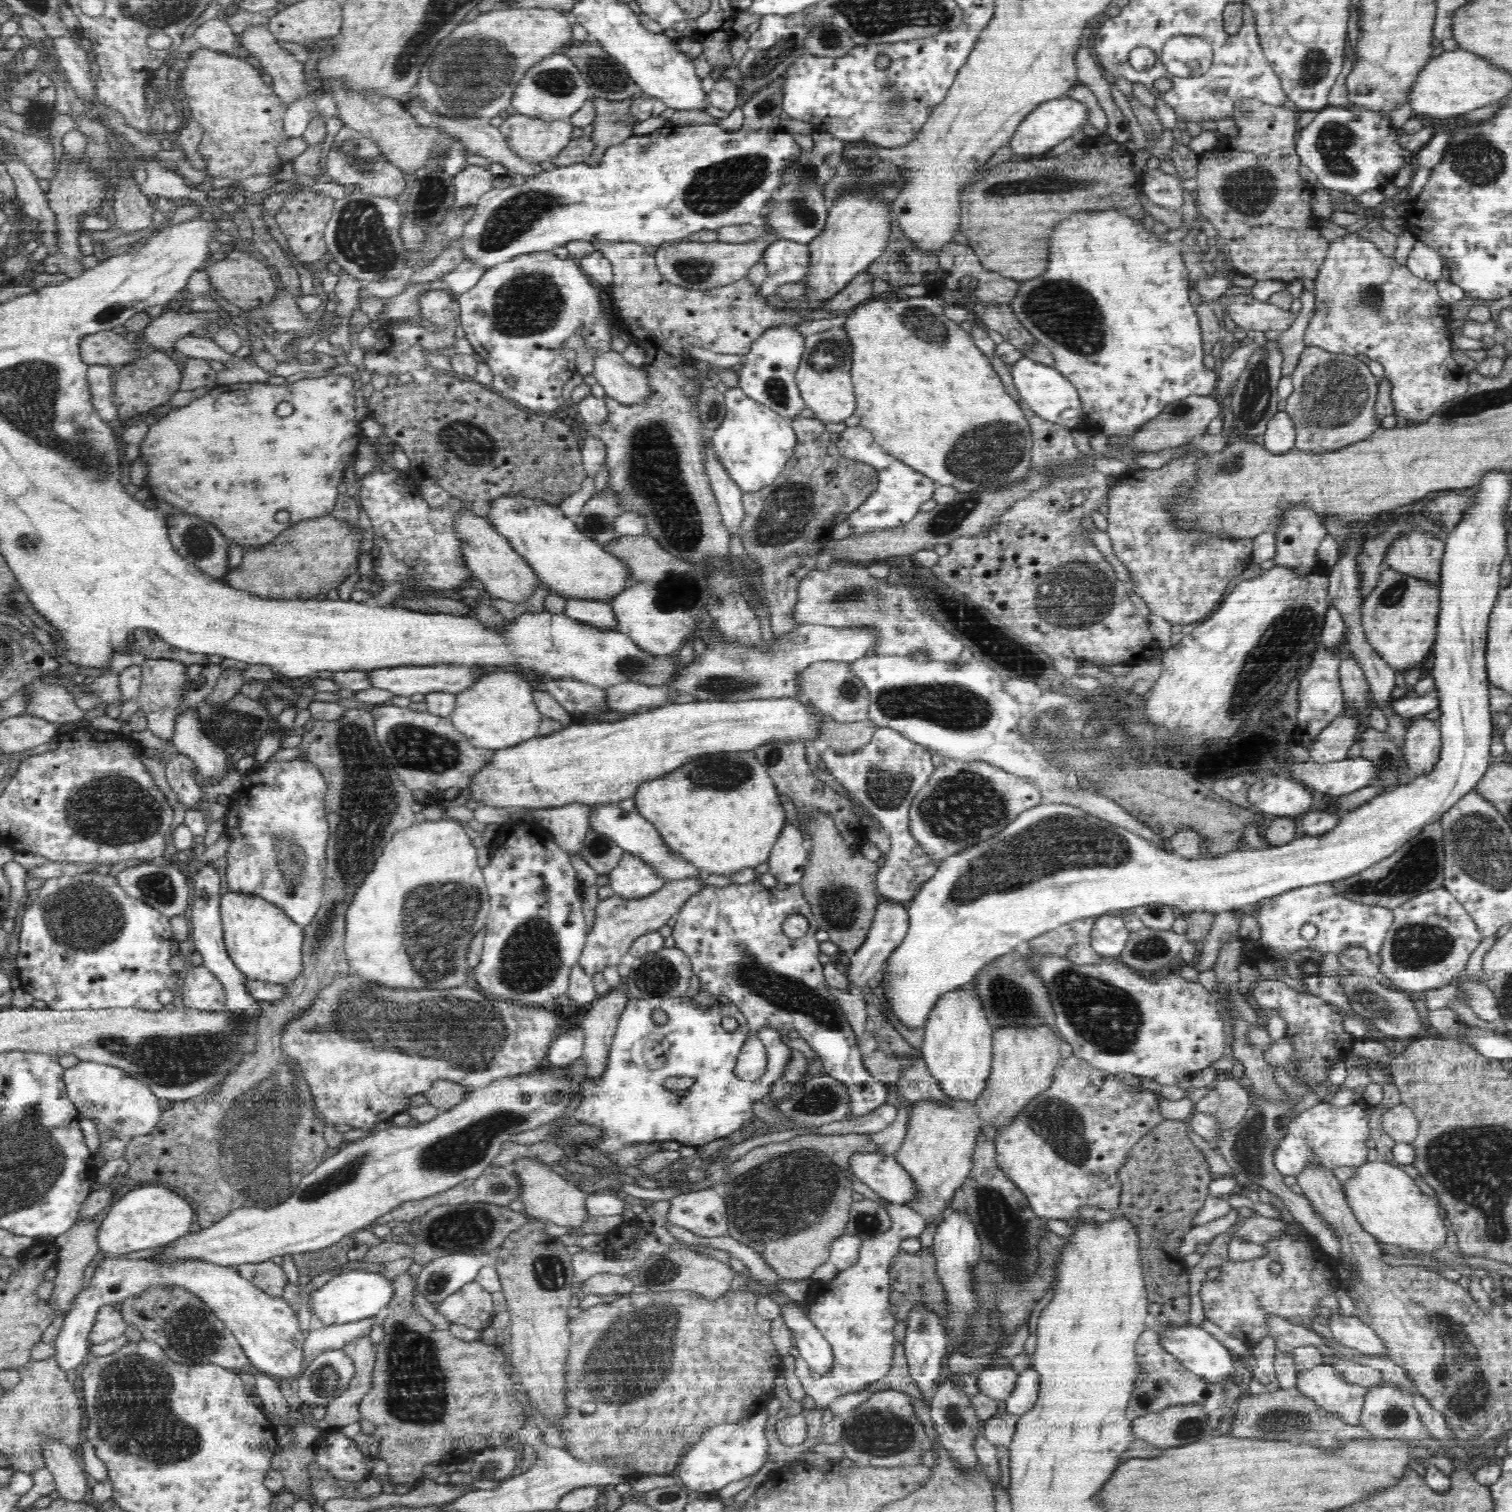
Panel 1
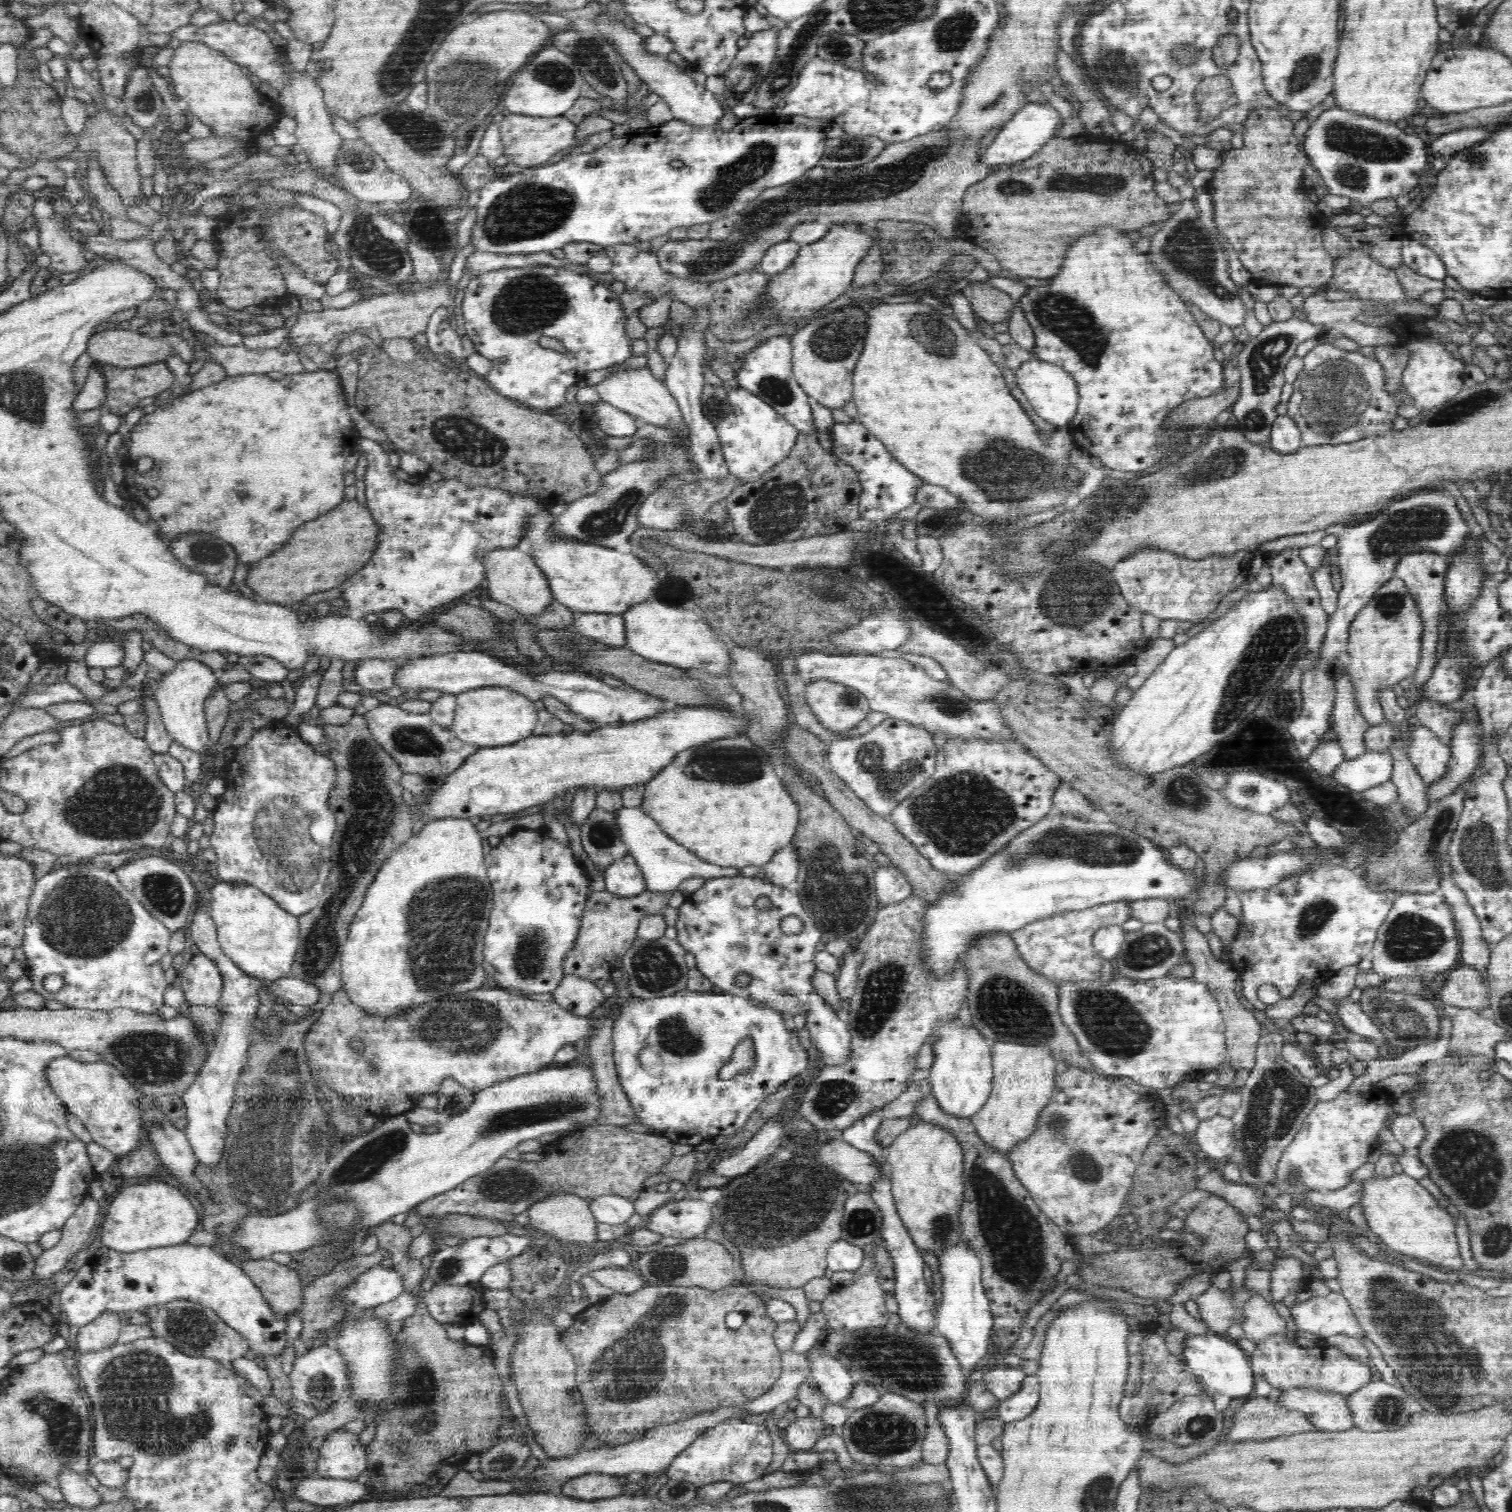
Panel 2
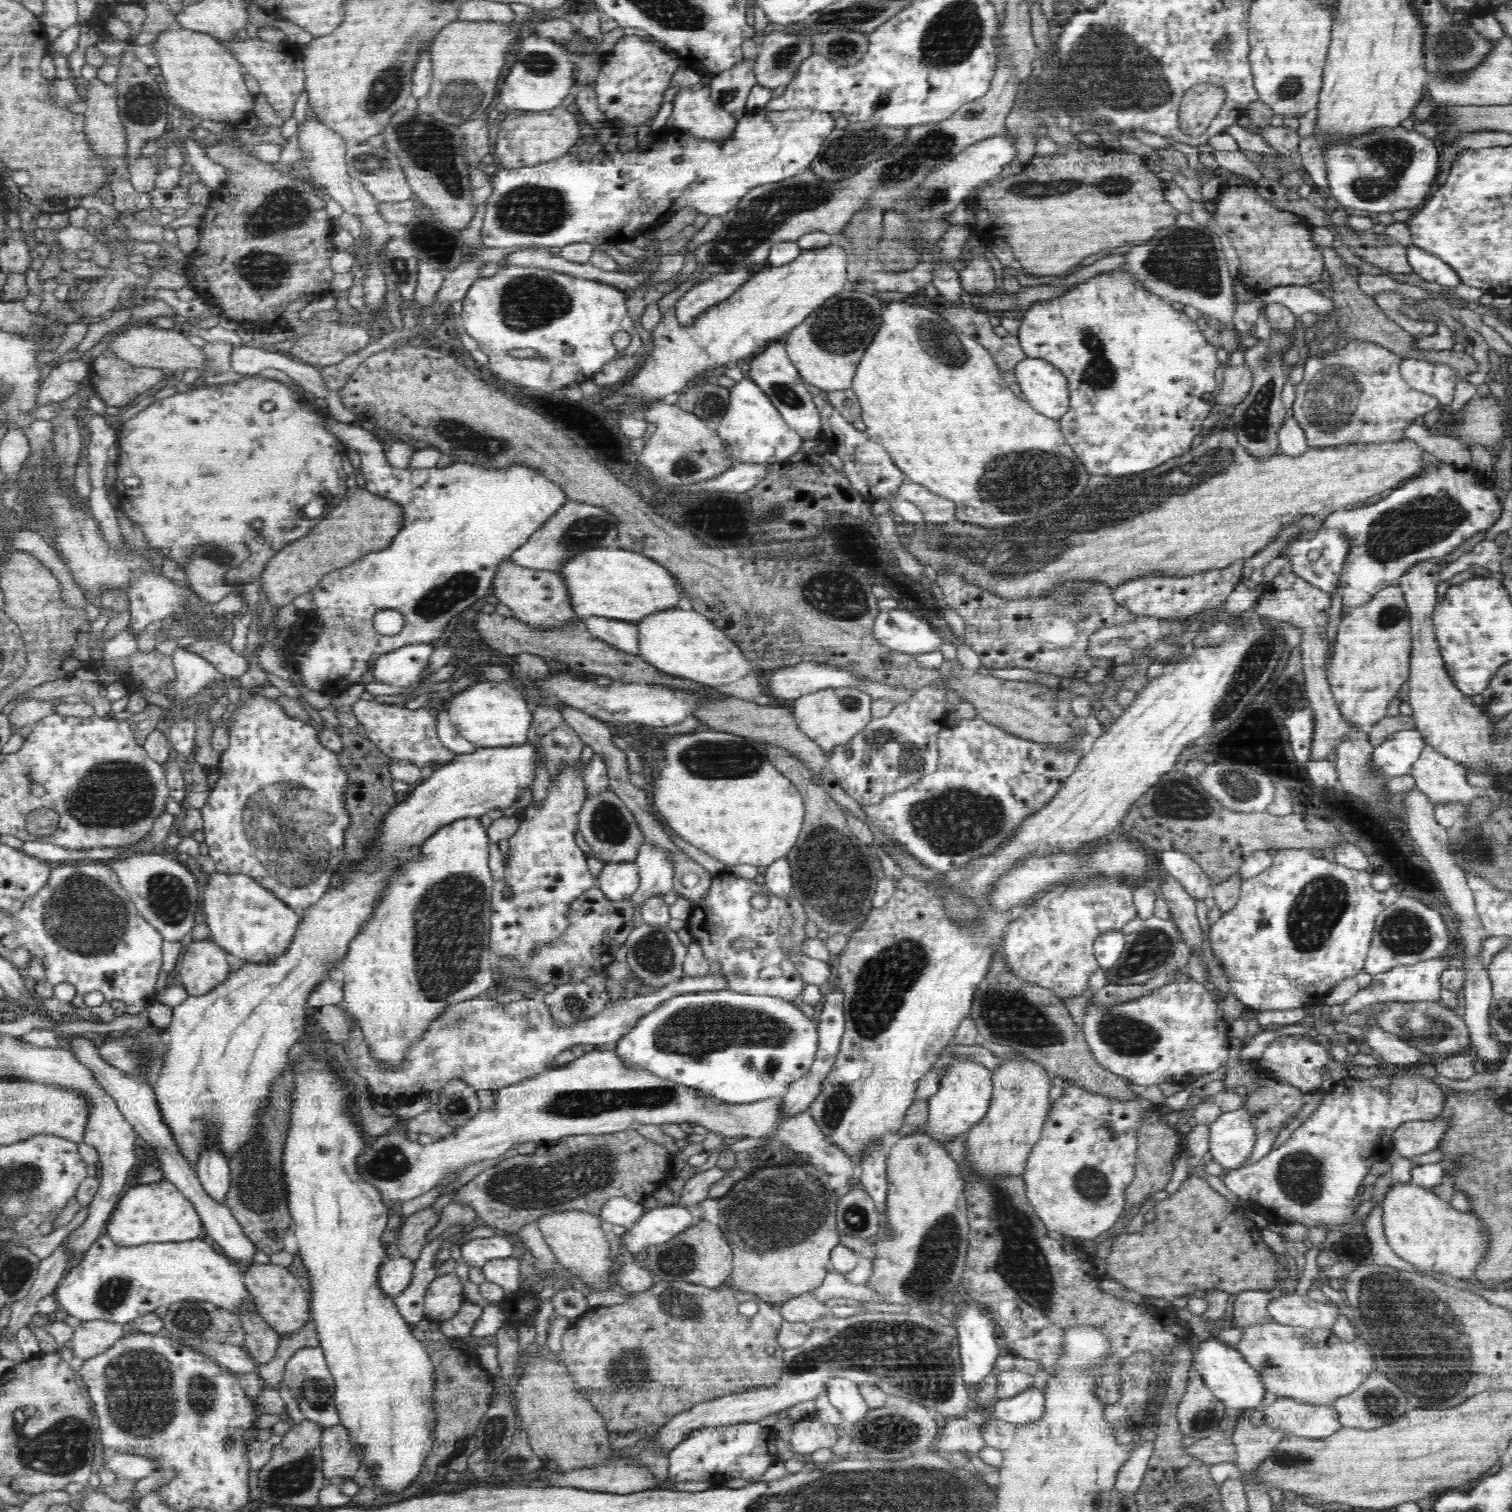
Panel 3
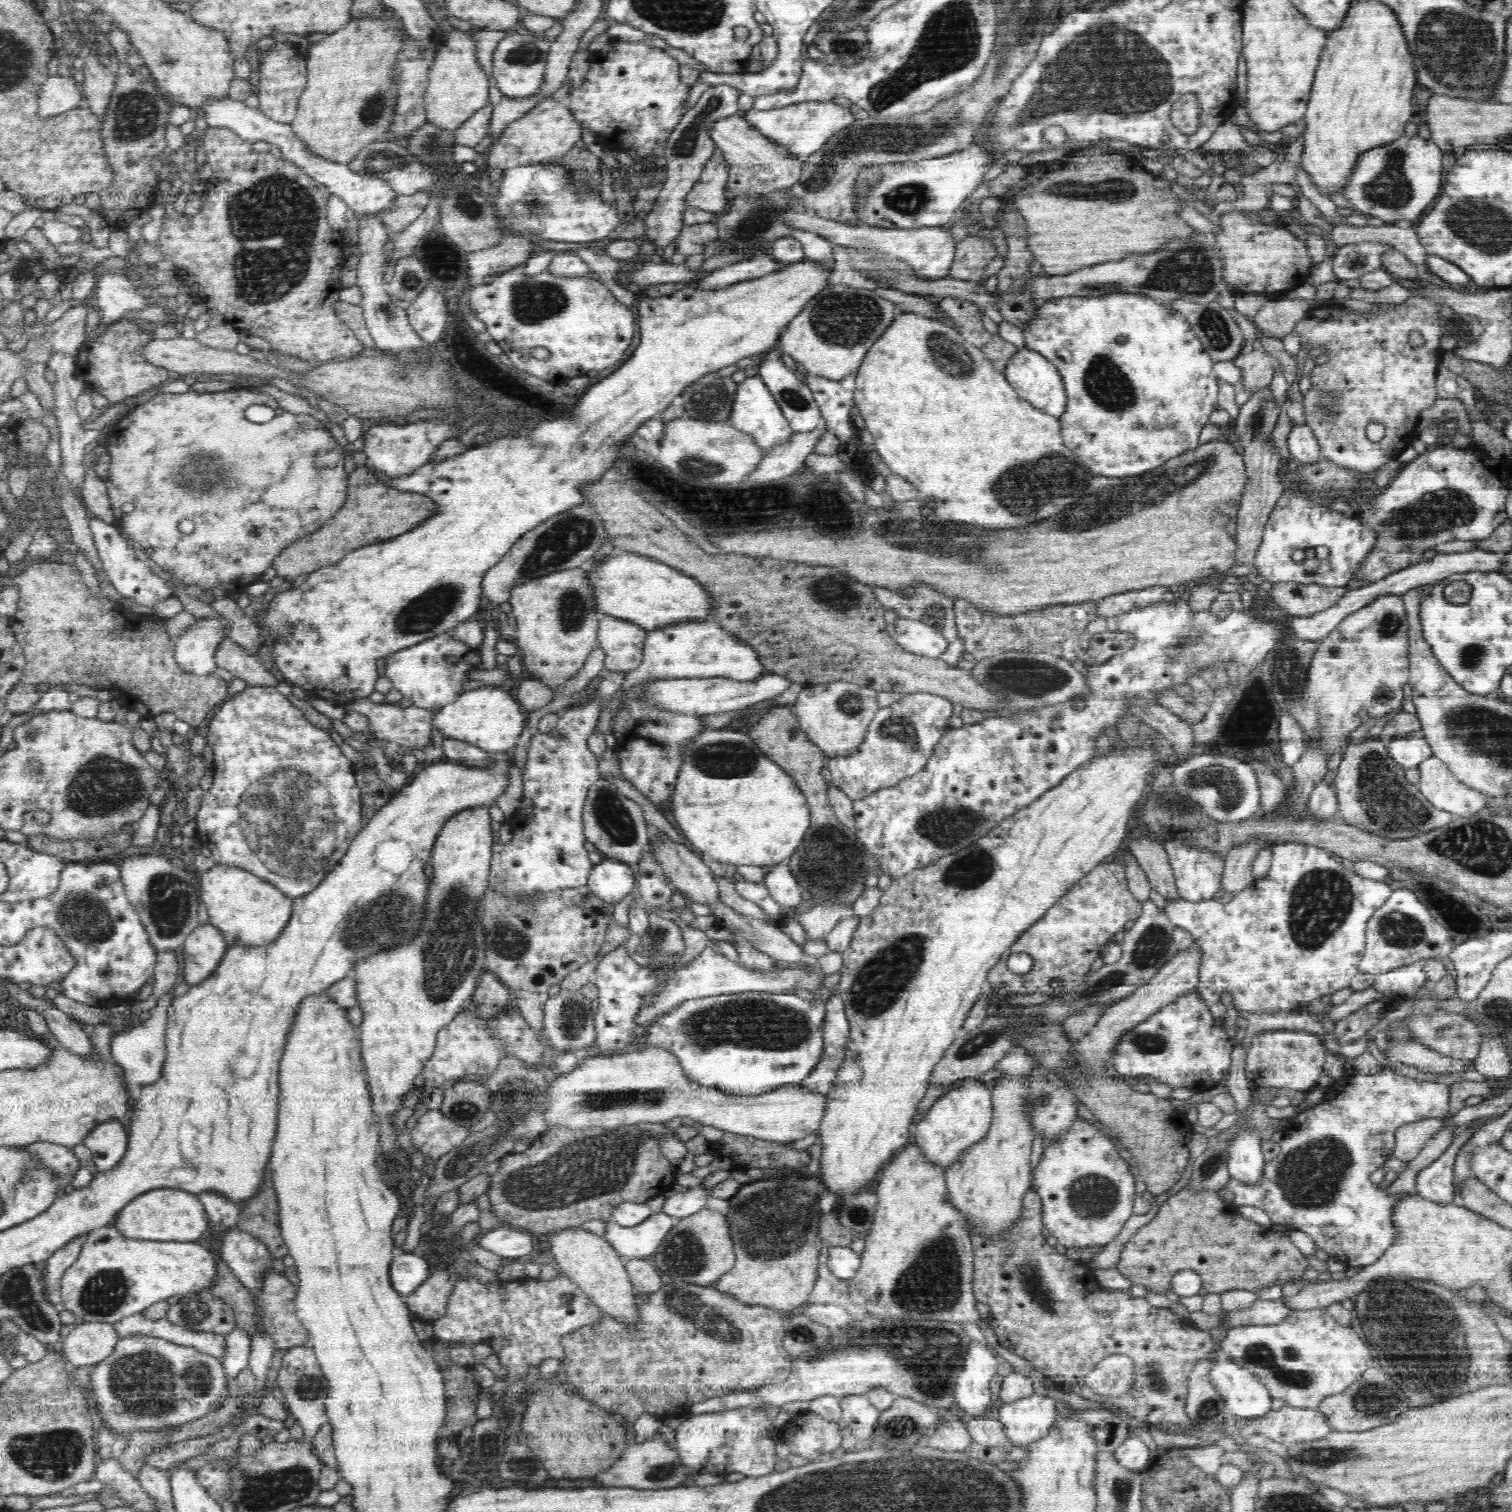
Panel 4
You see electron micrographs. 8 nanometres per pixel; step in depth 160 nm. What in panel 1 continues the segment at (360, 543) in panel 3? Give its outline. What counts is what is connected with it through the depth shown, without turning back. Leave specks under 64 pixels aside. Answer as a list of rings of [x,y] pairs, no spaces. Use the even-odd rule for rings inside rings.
[[[329,514],[316,519],[307,519],[300,524],[294,523],[292,528],[284,530],[276,540],[266,544],[264,548],[246,550],[244,560],[237,567],[228,570],[224,578],[232,588],[248,592],[260,598],[273,600],[309,600],[319,594],[338,588],[351,574],[357,572],[360,560],[360,528],[352,527],[344,521],[338,521]]]

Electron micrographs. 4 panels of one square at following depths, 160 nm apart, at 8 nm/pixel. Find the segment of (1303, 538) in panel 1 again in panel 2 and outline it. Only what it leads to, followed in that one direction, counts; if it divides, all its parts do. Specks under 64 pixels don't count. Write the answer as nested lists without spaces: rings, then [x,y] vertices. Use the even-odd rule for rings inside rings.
[[[1295,546],[1287,548],[1273,556],[1269,562],[1269,568],[1272,575],[1272,585],[1278,585],[1283,588],[1285,594],[1293,601],[1296,606],[1296,611],[1300,613],[1300,617],[1306,623],[1306,648],[1305,658],[1313,665],[1313,662],[1320,656],[1321,646],[1324,642],[1324,637],[1328,628],[1329,614],[1322,609],[1320,594],[1316,591],[1314,577],[1312,577],[1311,569],[1309,568],[1302,557],[1300,557],[1300,547]]]

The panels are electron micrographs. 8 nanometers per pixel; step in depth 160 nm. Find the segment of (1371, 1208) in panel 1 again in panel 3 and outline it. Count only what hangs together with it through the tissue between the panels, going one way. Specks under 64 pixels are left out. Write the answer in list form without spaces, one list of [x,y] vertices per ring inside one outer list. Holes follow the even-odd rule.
[[[1410,1183],[1390,1187],[1381,1204],[1384,1234],[1391,1249],[1423,1272],[1442,1272],[1468,1278],[1486,1260],[1490,1230],[1473,1213],[1462,1212],[1440,1199],[1432,1190]]]

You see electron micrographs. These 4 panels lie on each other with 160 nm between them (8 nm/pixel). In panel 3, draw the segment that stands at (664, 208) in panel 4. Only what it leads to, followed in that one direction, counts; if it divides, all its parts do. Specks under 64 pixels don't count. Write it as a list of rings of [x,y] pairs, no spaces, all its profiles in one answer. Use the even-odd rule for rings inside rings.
[[[747,55],[740,64],[729,68],[727,71],[720,71],[708,78],[707,83],[710,85],[710,98],[712,101],[730,113],[745,108],[748,96],[750,96],[750,90],[757,84],[756,75],[754,75],[756,60],[757,58],[751,58],[751,56]]]

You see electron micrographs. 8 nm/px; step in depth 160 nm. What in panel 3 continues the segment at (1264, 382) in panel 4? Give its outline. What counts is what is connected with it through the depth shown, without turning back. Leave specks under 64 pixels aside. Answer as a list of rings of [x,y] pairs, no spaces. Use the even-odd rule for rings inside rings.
[[[1248,364],[1227,365],[1223,369],[1223,373],[1222,388],[1216,391],[1212,401],[1218,406],[1234,407],[1248,396],[1254,380],[1254,371]]]

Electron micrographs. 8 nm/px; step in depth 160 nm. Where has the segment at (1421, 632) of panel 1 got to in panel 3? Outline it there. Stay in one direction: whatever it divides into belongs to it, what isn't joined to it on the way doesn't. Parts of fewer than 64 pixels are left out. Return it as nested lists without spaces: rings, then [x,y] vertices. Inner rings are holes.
[[[1392,584],[1383,588],[1378,592],[1369,602],[1356,608],[1354,611],[1349,612],[1342,617],[1339,623],[1336,641],[1334,645],[1333,653],[1329,652],[1328,660],[1325,661],[1323,668],[1325,668],[1325,678],[1328,679],[1329,686],[1331,688],[1333,698],[1336,701],[1336,706],[1340,707],[1340,714],[1344,717],[1344,720],[1354,725],[1360,725],[1368,728],[1369,726],[1376,724],[1379,720],[1386,717],[1386,708],[1393,698],[1396,698],[1397,694],[1401,693],[1400,686],[1404,684],[1409,678],[1410,674],[1410,660],[1412,652],[1412,633],[1409,630],[1409,611],[1406,600],[1404,599],[1401,588],[1398,584]]]

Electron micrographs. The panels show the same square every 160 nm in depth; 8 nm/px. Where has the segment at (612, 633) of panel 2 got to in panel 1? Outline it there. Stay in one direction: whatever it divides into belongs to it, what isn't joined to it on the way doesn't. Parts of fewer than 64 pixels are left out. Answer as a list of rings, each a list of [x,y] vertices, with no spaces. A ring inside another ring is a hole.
[[[566,600],[565,615],[585,625],[600,629],[616,629],[617,620],[610,604],[600,600]]]

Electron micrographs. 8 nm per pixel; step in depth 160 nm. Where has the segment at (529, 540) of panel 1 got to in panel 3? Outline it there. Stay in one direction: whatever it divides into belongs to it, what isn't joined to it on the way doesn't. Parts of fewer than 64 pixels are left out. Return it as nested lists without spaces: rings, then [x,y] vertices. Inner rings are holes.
[[[619,546],[600,547],[575,554],[572,560],[566,562],[566,566],[562,570],[558,570],[558,573],[562,577],[566,577],[573,608],[580,618],[606,617],[636,624],[654,614],[685,605],[686,595],[681,596],[680,591],[676,590],[678,579],[673,573],[647,556],[621,549]]]

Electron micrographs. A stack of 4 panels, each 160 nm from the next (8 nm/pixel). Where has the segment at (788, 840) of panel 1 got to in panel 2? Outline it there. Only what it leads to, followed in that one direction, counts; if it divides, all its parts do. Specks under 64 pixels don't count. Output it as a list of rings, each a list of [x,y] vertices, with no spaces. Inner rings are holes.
[[[790,844],[776,852],[776,856],[772,856],[772,860],[762,866],[762,876],[776,886],[791,888],[798,878],[799,868],[798,853]]]

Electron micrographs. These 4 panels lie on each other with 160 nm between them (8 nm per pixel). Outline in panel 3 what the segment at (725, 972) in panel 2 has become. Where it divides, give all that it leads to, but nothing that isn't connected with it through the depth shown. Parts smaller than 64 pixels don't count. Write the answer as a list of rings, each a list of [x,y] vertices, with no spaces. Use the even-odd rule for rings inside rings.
[[[726,872],[712,879],[710,890],[704,898],[695,901],[686,921],[685,928],[704,951],[708,963],[717,960],[720,963],[723,974],[731,982],[729,990],[773,996],[790,1003],[798,997],[802,998],[800,994],[807,985],[789,958],[791,953],[803,953],[803,945],[808,939],[804,929],[808,915],[799,900],[772,894],[761,879],[743,879]],[[758,892],[766,894],[770,899],[770,906],[762,912],[750,906],[750,898]],[[742,937],[753,940],[758,946],[754,950],[735,951],[732,943]]]

